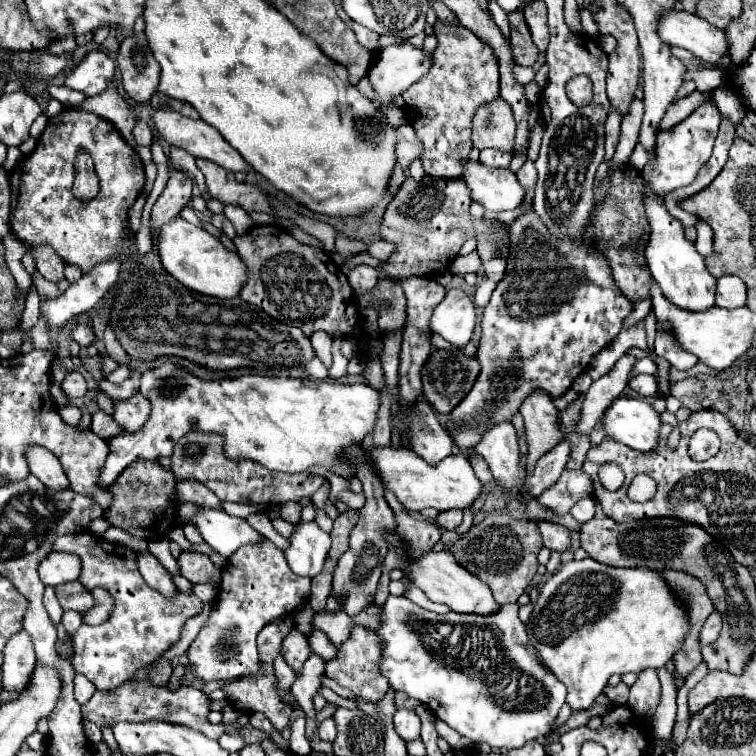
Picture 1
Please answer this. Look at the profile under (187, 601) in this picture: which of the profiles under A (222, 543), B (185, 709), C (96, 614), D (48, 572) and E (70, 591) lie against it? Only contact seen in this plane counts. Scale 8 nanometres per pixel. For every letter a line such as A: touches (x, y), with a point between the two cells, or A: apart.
A: apart
B: touches (116, 688)
C: touches (111, 606)
D: touches (76, 555)
E: touches (83, 585)

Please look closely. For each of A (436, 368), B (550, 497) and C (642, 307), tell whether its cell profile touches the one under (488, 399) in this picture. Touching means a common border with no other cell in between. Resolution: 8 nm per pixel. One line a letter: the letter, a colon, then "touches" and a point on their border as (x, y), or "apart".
A: touches (471, 387)
B: apart
C: touches (627, 316)

